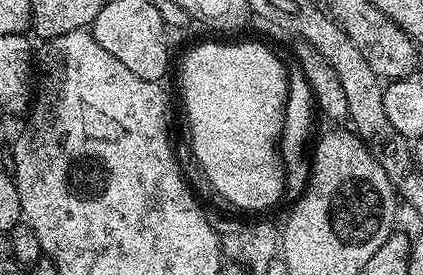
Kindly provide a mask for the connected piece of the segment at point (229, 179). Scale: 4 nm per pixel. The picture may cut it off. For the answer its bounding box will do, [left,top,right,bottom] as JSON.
[181,42,289,210]

